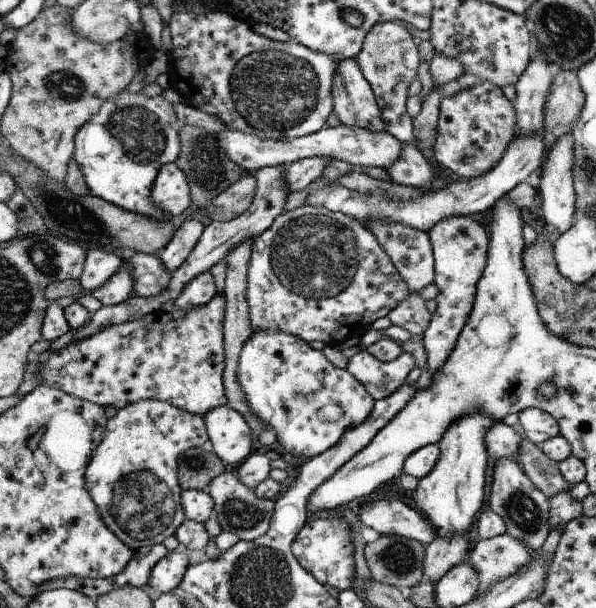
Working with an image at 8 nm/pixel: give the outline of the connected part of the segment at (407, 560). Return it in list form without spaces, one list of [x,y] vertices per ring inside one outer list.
[[[380,535],[374,542],[365,545],[364,553],[368,568],[370,569],[371,579],[396,587],[412,588],[424,579],[422,573],[422,563],[424,563],[426,545],[398,535]]]

